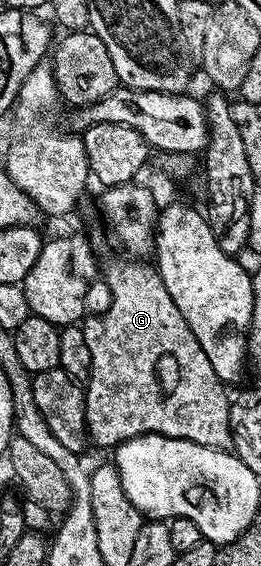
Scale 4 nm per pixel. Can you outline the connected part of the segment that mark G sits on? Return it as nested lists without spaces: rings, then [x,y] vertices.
[[[129,260],[130,262],[114,262],[106,270],[106,286],[110,289],[110,303],[106,306],[102,318],[85,319],[82,331],[84,340],[88,340],[88,352],[92,352],[92,368],[90,369],[90,381],[85,383],[84,391],[86,398],[86,432],[91,443],[98,446],[113,448],[122,442],[132,440],[141,434],[163,434],[169,438],[183,438],[192,440],[196,444],[204,444],[213,450],[230,450],[234,444],[234,433],[230,431],[230,403],[231,395],[226,395],[227,387],[216,376],[212,364],[208,364],[208,356],[204,356],[204,348],[196,340],[192,328],[180,316],[180,308],[168,296],[168,288],[164,288],[164,280],[159,276],[153,265],[145,266],[142,260]]]

